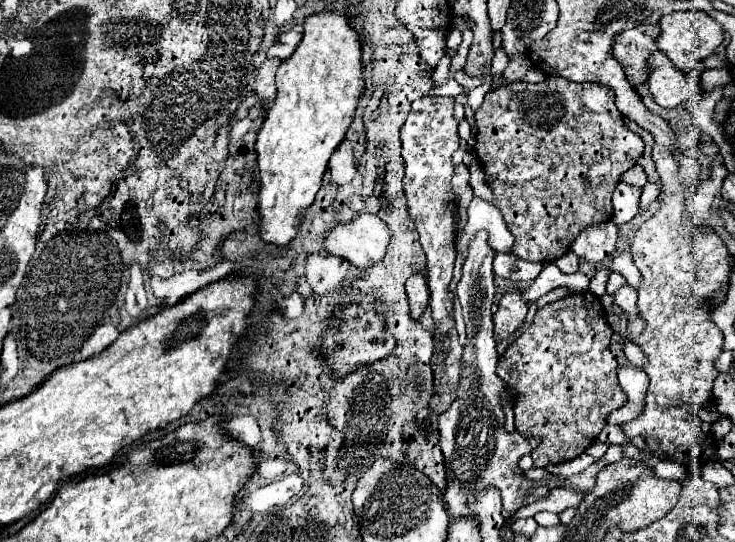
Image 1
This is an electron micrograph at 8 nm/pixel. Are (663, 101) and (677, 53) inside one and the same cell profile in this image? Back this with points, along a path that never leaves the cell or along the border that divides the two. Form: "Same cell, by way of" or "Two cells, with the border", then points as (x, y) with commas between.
Two cells, with the border (658, 49), (669, 58), (671, 64), (679, 72), (690, 77), (694, 76)

